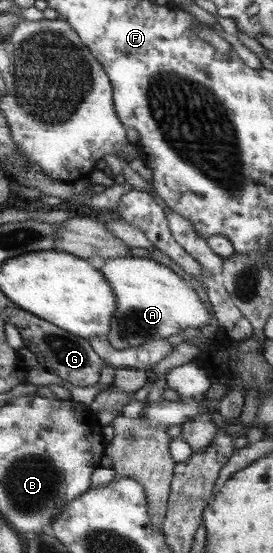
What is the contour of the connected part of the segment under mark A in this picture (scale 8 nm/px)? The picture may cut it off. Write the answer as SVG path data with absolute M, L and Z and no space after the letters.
M125 256L96 261L105 279L113 287L117 297L116 315L112 318L112 330L106 340L116 348L135 348L153 340L167 339L187 328L203 328L215 320L212 304L203 302L189 282L172 268L153 259Z

